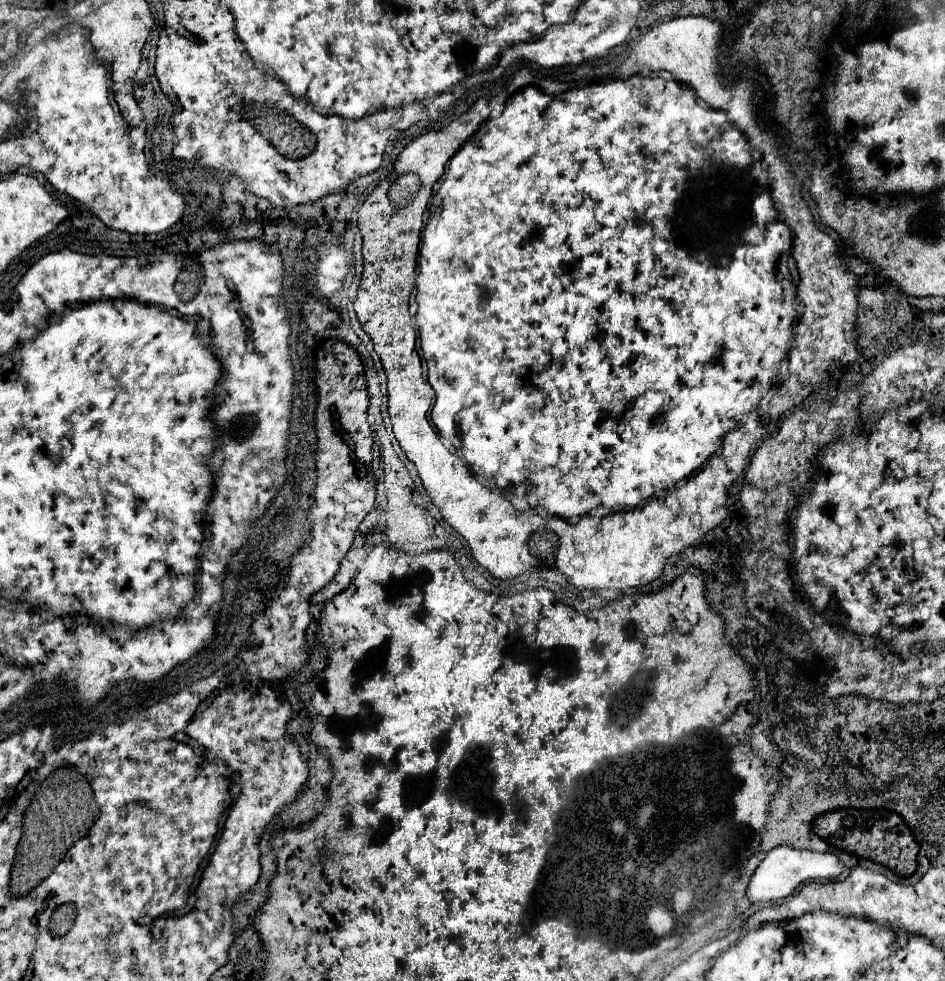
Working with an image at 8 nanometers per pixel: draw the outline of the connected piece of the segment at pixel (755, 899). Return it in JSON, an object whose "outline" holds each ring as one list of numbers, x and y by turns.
{"outline":[[783,844,783,846,773,848,753,872,749,886,747,886,747,898,753,904,781,900,781,898,791,896,799,884,807,880,831,880,831,878,837,878,841,870,843,870,843,864,839,862,835,854,815,852,815,850,797,850,797,848]]}

